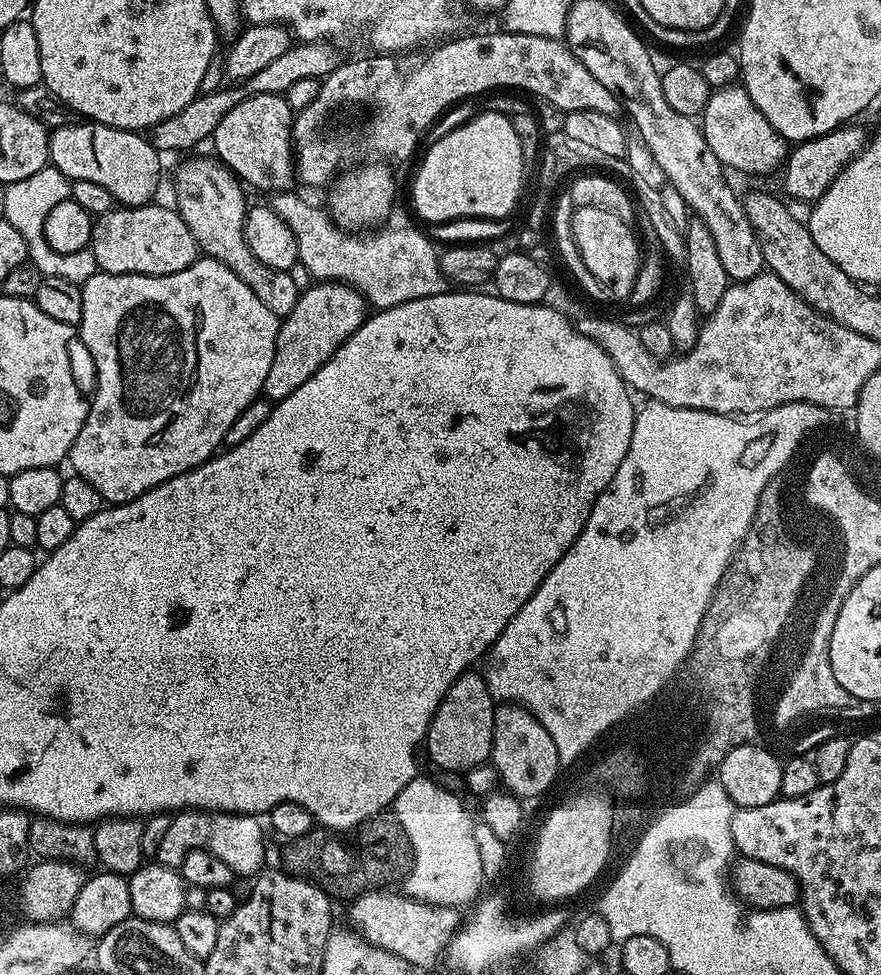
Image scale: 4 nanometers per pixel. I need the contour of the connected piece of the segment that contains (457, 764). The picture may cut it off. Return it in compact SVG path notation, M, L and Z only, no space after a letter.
M479 671L461 674L450 686L449 696L438 706L428 727L428 756L448 772L467 770L485 763L492 755L492 714L494 704L488 696L488 685Z

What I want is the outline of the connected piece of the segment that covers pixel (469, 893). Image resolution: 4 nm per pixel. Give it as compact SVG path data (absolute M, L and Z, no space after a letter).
M417 776L396 795L396 803L401 819L412 833L417 852L414 870L408 875L408 879L403 881L403 891L413 900L421 900L424 904L441 904L451 908L460 908L468 903L471 905L481 895L480 888L484 886L485 878L482 862L480 862L480 852L478 852L476 838L474 838L475 821L470 818L470 814L462 806L461 800L434 781Z

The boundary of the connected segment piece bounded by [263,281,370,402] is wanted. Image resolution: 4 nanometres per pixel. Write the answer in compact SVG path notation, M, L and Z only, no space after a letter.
M317 281L310 286L312 287L301 291L299 299L294 302L294 310L290 310L290 314L281 319L274 350L274 363L271 364L270 374L264 383L263 395L269 401L283 402L290 393L298 390L298 386L302 386L306 378L313 376L339 350L340 346L361 328L369 315L367 300L352 287L336 281Z

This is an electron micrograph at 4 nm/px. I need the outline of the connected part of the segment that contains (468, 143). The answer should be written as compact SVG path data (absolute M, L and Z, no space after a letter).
M484 112L458 125L453 132L446 133L441 140L429 146L412 184L412 204L417 214L432 224L460 220L463 216L508 216L520 200L524 171L526 165L522 158L522 146L518 146L518 134L514 134L511 119L500 112Z

